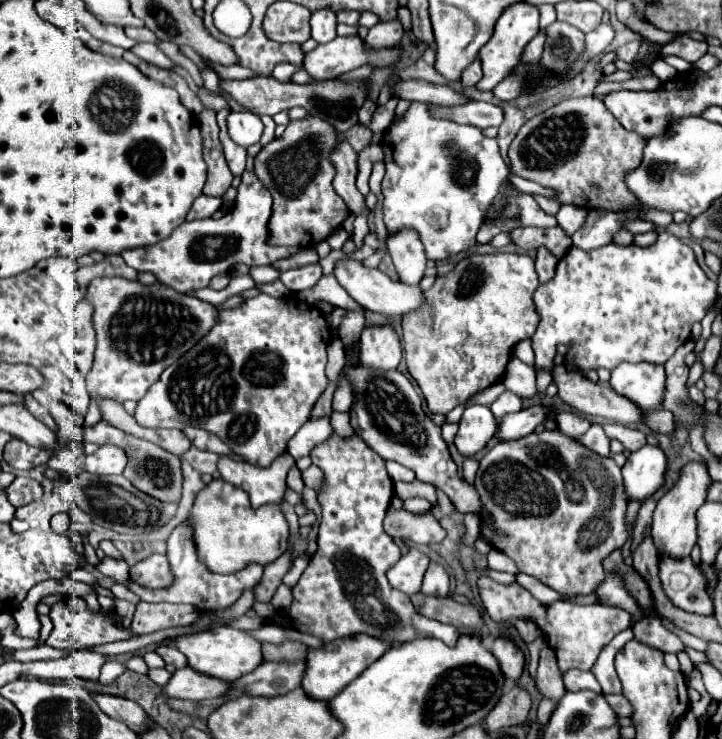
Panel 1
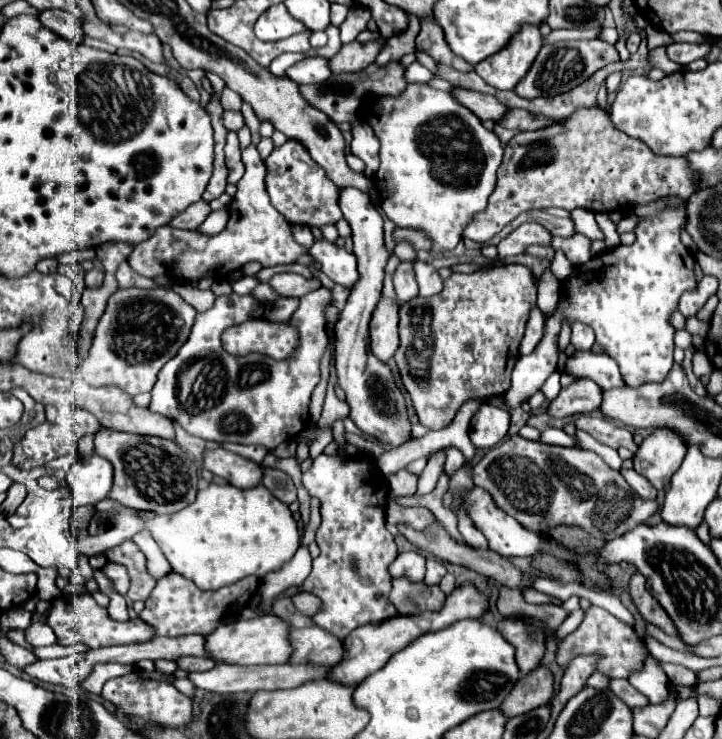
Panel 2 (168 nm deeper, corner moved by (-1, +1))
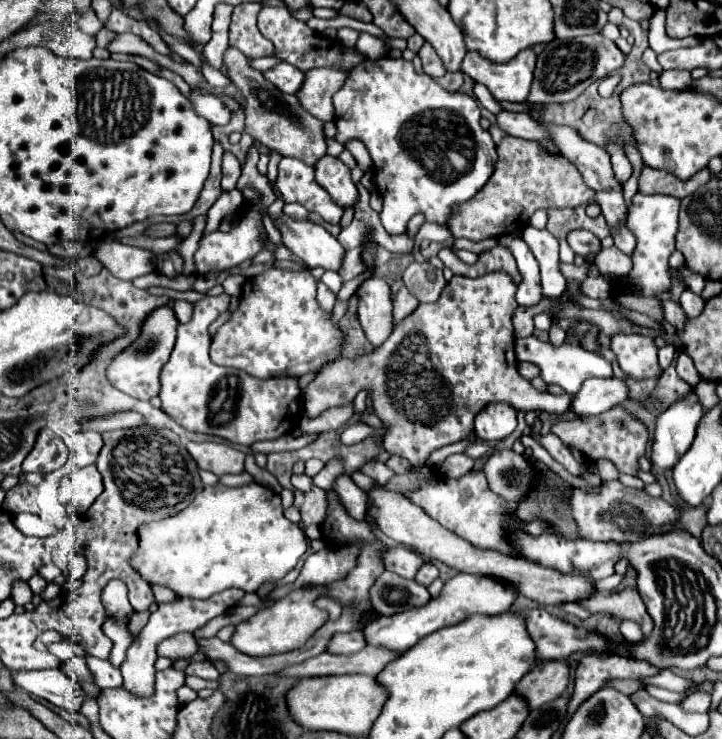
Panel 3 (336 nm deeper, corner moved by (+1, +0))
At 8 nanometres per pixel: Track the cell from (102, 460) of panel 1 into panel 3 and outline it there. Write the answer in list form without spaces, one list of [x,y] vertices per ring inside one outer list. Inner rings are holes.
[[[91,464],[63,478],[61,482],[61,502],[69,514],[83,514],[95,502],[95,498],[103,492],[103,482],[97,468]]]

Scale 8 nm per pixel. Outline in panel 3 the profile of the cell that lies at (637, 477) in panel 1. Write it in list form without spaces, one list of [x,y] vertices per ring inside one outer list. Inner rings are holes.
[[[691,390],[687,396],[675,400],[663,414],[657,416],[655,440],[653,440],[653,472],[665,472],[673,468],[687,452],[695,438],[699,420],[703,418],[703,406],[697,394]]]

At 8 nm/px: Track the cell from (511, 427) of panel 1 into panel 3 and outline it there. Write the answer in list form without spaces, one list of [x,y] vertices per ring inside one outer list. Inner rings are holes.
[[[591,378],[583,382],[583,388],[575,396],[575,414],[601,414],[613,406],[623,404],[629,398],[629,388],[623,378]]]

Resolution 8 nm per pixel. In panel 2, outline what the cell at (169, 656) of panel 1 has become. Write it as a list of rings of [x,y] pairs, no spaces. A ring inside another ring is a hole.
[[[187,655],[187,657],[177,659],[177,667],[187,671],[187,673],[191,673],[191,671],[207,671],[209,667],[215,667],[215,665],[217,663],[207,659],[207,657],[191,657],[191,655]]]

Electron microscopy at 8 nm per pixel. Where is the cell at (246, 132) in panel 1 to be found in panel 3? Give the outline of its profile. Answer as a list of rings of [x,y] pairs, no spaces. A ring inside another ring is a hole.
[[[191,88],[189,102],[191,102],[191,108],[195,110],[195,114],[203,116],[211,124],[227,124],[231,118],[231,112],[223,104],[223,100],[213,96],[213,94],[207,94],[203,90]]]

